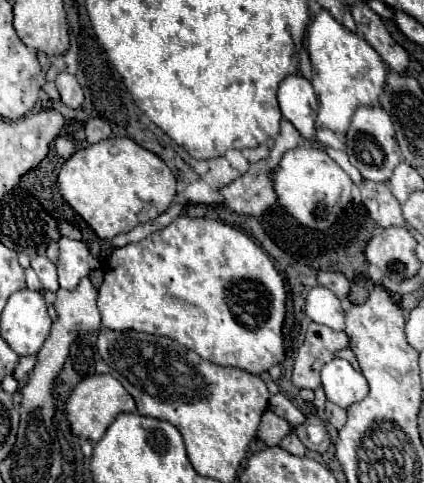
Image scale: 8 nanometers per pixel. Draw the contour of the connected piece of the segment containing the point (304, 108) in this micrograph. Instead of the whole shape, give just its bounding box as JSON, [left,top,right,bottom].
[279,74,317,138]

